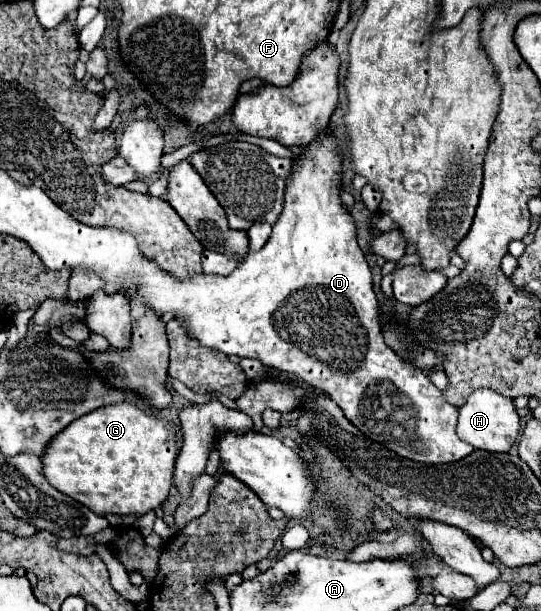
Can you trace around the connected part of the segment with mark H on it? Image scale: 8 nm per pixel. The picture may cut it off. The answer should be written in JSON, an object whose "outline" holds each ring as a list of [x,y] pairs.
{"outline":[[[477,389],[463,407],[459,407],[459,421],[457,421],[457,435],[473,445],[475,449],[491,451],[491,453],[505,453],[511,449],[519,433],[519,415],[513,405],[513,399],[495,393],[493,389]]]}

